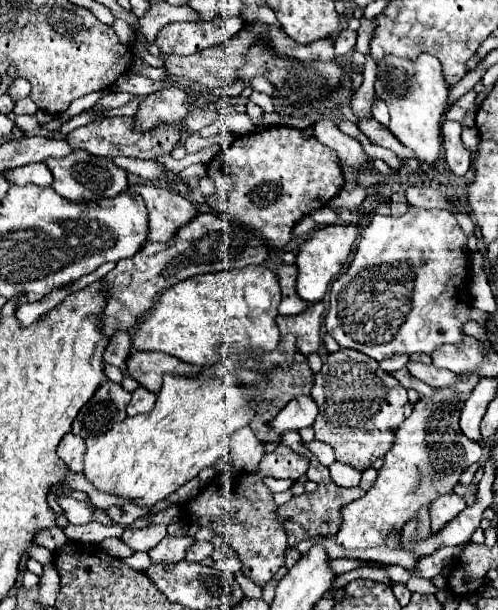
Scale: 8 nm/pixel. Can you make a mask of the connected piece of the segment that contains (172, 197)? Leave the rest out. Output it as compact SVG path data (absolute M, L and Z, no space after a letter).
M132 185L130 191L144 197L150 225L148 241L170 241L180 227L198 215L196 205L176 191L154 185Z

